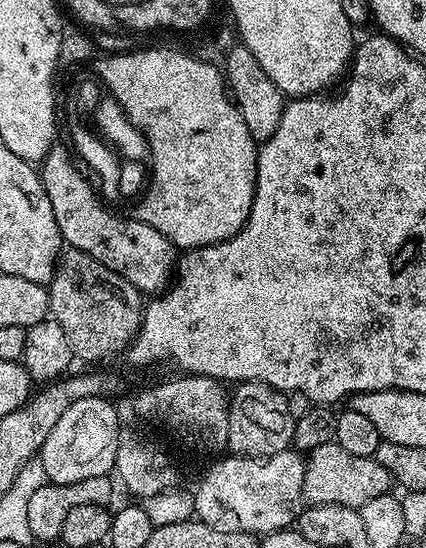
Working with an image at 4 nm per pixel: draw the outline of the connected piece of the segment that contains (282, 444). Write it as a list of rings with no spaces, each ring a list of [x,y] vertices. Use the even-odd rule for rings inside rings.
[[[249,380],[238,385],[236,392],[229,396],[229,438],[227,448],[234,455],[248,456],[254,460],[266,460],[278,452],[288,451],[292,447],[295,416],[287,405],[288,397],[268,384]]]

